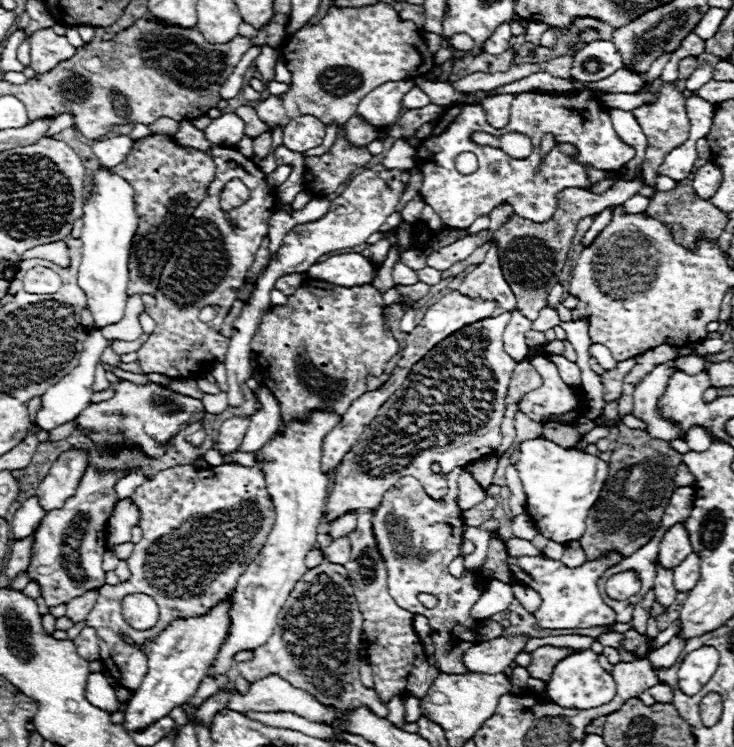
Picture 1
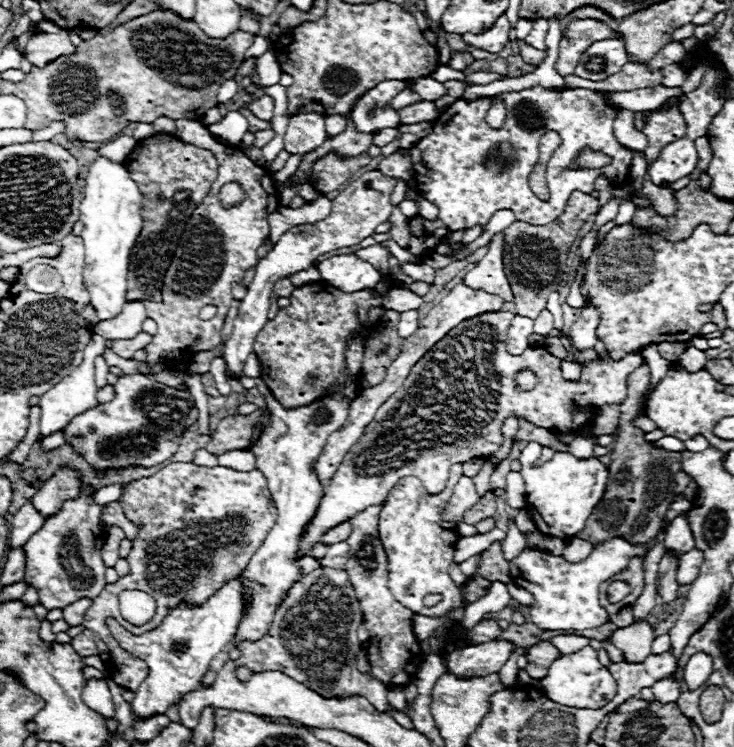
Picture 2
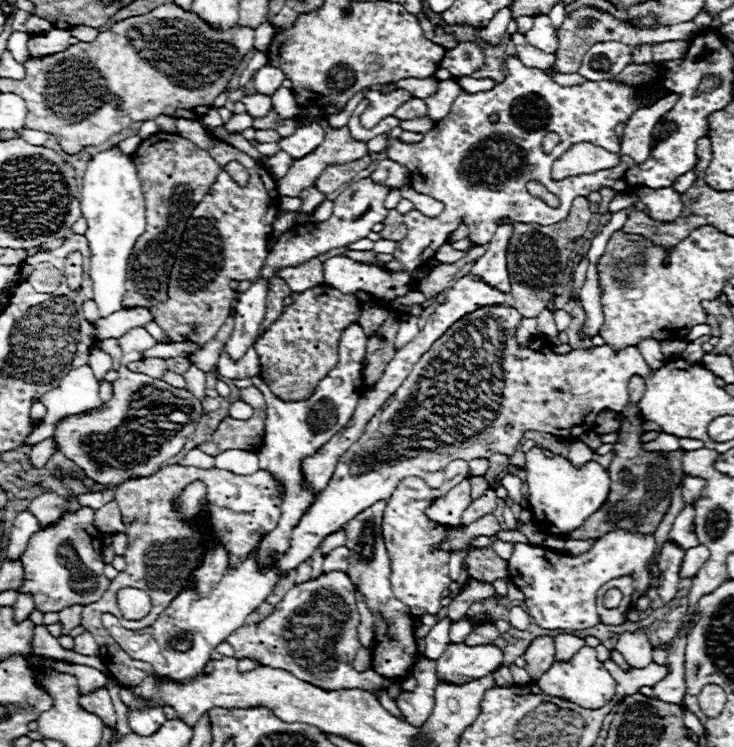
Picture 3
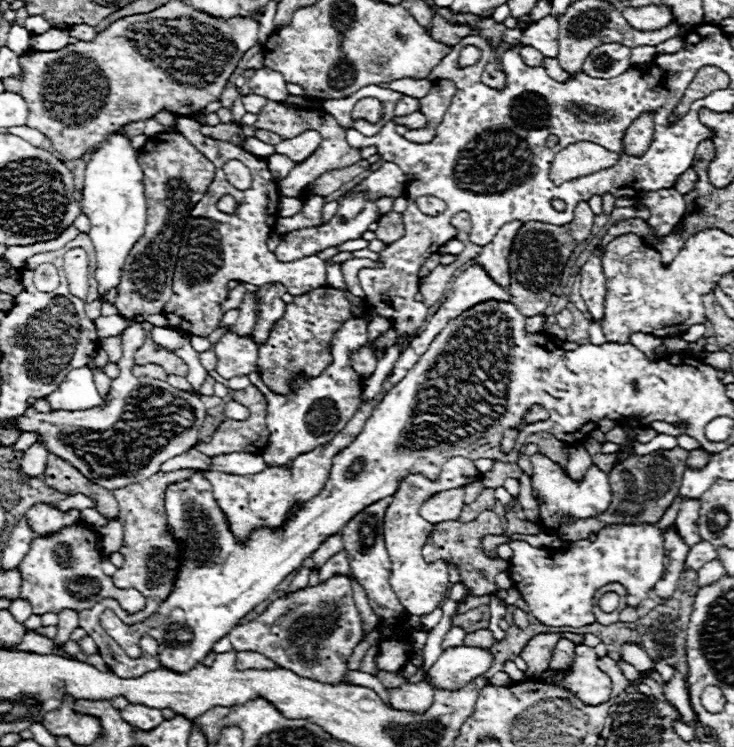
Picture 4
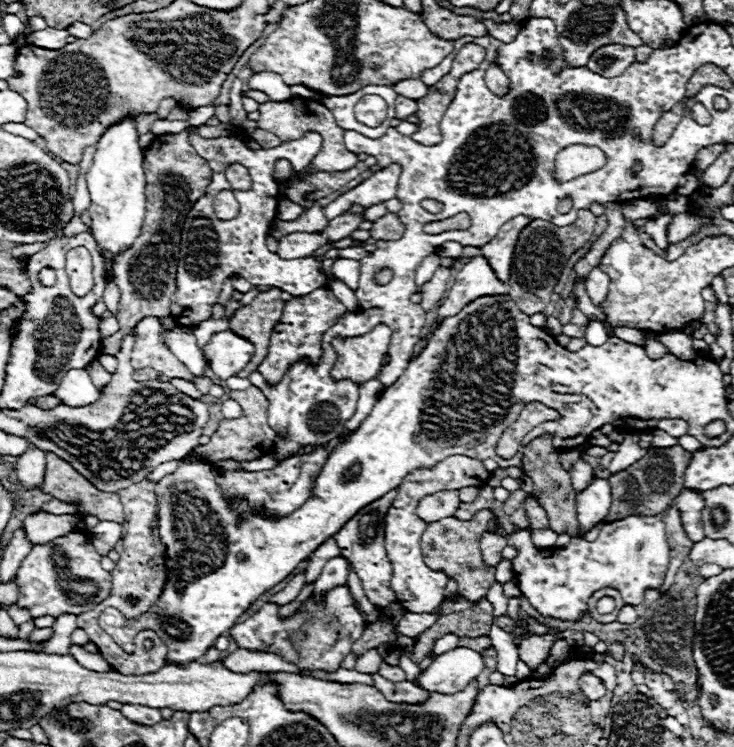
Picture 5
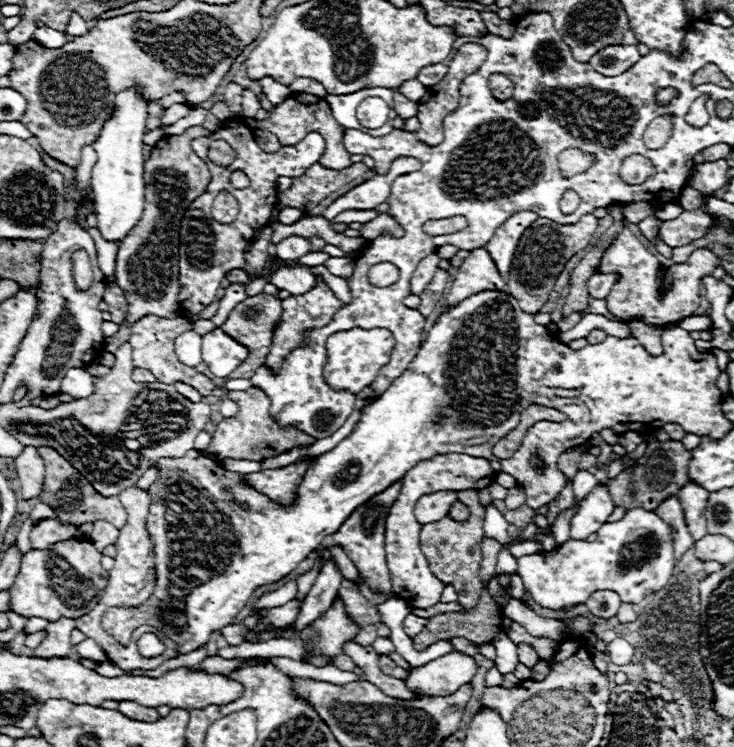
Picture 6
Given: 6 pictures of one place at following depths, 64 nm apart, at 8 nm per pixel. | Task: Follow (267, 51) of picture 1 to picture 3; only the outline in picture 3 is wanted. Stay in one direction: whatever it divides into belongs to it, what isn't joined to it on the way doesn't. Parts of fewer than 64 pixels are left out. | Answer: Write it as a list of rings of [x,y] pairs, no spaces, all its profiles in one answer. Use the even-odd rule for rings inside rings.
[[[268,62],[254,74],[254,90],[270,96],[278,86],[282,86],[282,80],[284,80],[284,74]]]

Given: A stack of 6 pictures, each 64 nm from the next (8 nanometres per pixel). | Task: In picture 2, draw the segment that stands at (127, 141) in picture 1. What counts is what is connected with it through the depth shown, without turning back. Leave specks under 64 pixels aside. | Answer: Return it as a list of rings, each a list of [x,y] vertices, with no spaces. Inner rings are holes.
[[[118,136],[110,142],[106,142],[104,146],[98,148],[98,154],[108,158],[108,160],[116,160],[116,162],[124,162],[128,158],[128,154],[134,150],[138,142],[132,136]]]

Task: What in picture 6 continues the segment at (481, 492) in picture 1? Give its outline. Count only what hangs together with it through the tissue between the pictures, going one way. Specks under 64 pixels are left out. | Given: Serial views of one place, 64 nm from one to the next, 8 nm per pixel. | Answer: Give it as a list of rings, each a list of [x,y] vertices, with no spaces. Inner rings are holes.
[[[434,492],[428,496],[422,496],[416,504],[416,520],[420,524],[438,522],[448,516],[452,504],[458,500],[458,492]]]

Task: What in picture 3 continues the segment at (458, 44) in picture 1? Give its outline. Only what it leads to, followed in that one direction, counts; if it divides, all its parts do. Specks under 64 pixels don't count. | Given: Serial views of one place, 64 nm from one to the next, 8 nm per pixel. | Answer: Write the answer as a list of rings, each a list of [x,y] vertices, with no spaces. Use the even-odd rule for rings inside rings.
[[[508,8],[500,10],[500,12],[492,18],[492,22],[476,36],[476,40],[482,40],[482,42],[488,42],[488,44],[496,46],[496,44],[506,36],[506,26],[508,26],[510,20],[512,20],[510,10],[508,10]]]

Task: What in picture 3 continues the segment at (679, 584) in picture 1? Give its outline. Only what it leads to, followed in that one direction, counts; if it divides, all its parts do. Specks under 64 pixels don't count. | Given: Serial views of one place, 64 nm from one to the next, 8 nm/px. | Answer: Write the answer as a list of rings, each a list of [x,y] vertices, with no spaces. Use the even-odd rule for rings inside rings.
[[[706,546],[690,548],[684,554],[684,564],[680,566],[680,578],[694,578],[706,558],[708,558],[708,548]]]

